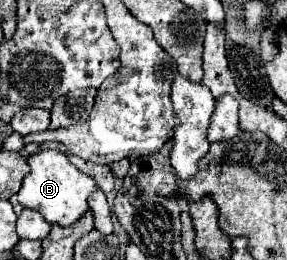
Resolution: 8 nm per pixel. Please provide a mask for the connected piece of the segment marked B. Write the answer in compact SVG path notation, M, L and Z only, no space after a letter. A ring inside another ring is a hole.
M41 150L41 152L29 156L27 164L31 168L31 172L23 178L21 190L17 192L19 202L23 204L23 208L39 210L41 216L49 224L61 224L61 226L75 224L89 210L87 198L97 188L97 184L93 182L93 178L79 172L67 160L67 156L63 152L59 152L59 150Z

